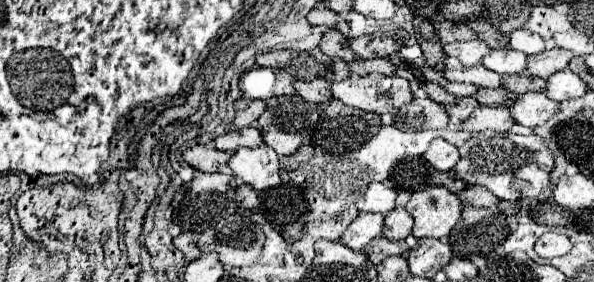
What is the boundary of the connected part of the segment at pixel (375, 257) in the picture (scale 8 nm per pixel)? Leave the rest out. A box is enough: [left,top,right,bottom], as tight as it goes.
[367,237,411,265]

